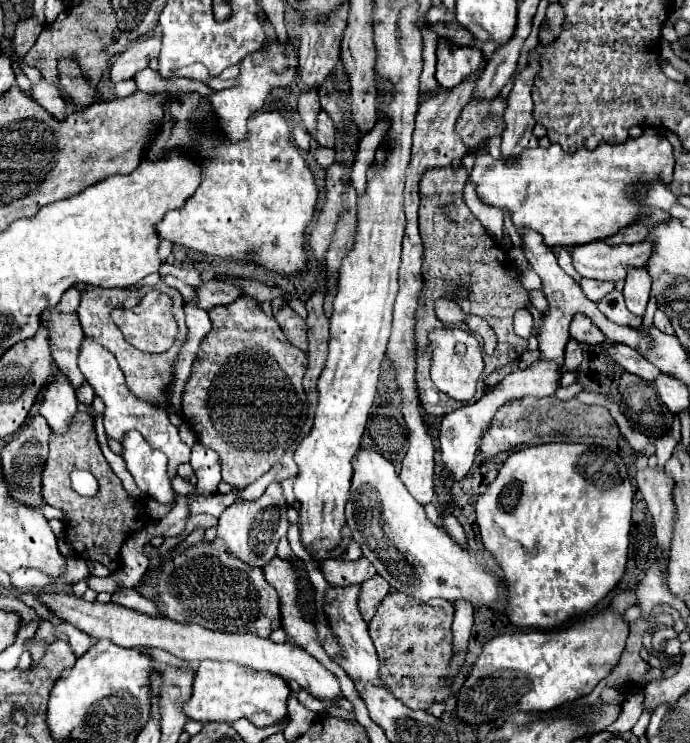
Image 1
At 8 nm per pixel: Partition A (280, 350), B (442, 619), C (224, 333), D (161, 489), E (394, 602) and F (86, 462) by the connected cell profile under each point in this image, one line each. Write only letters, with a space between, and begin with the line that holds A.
A C
B E
D
F

